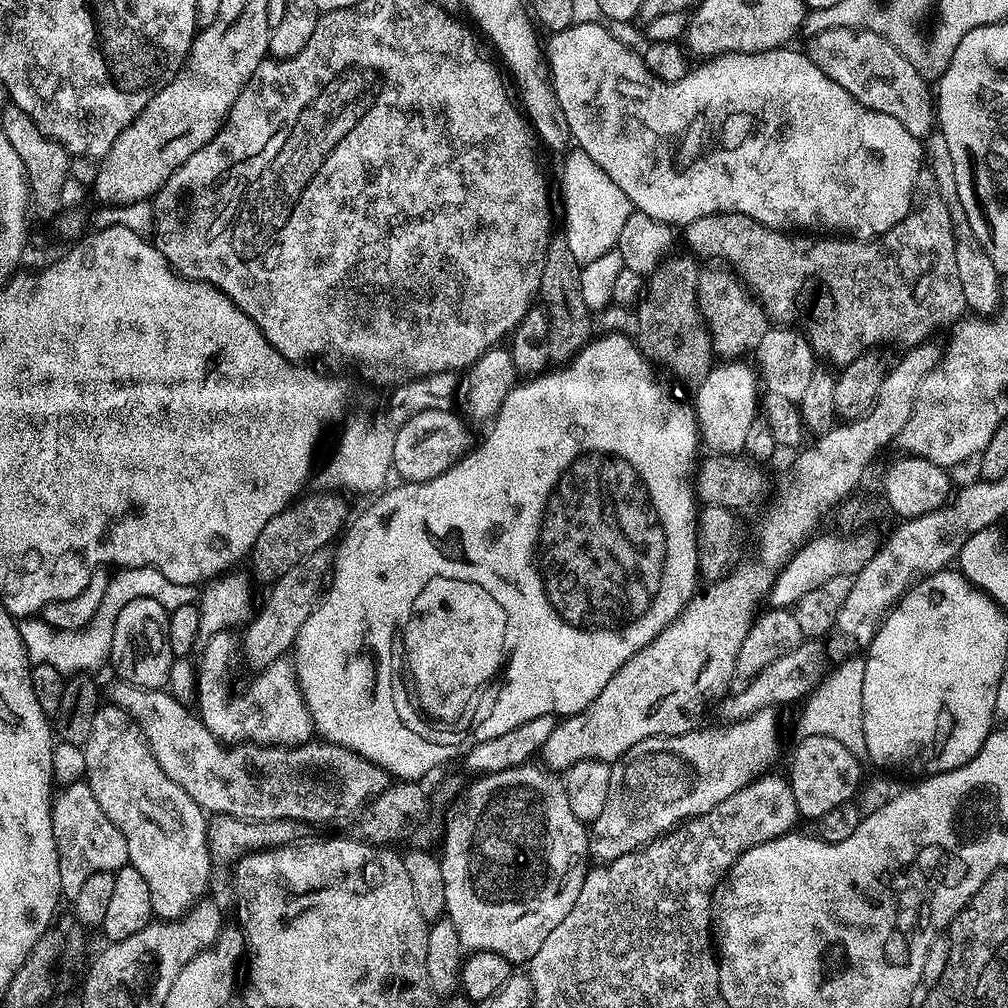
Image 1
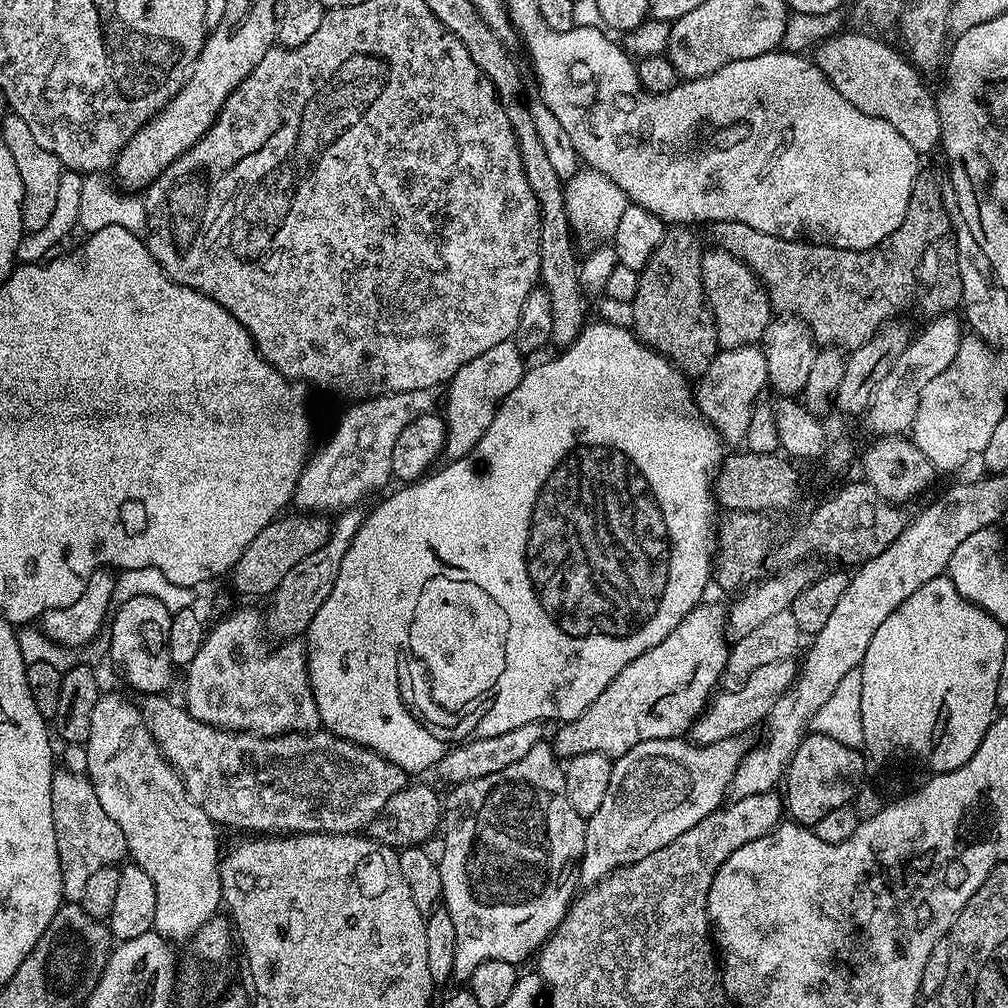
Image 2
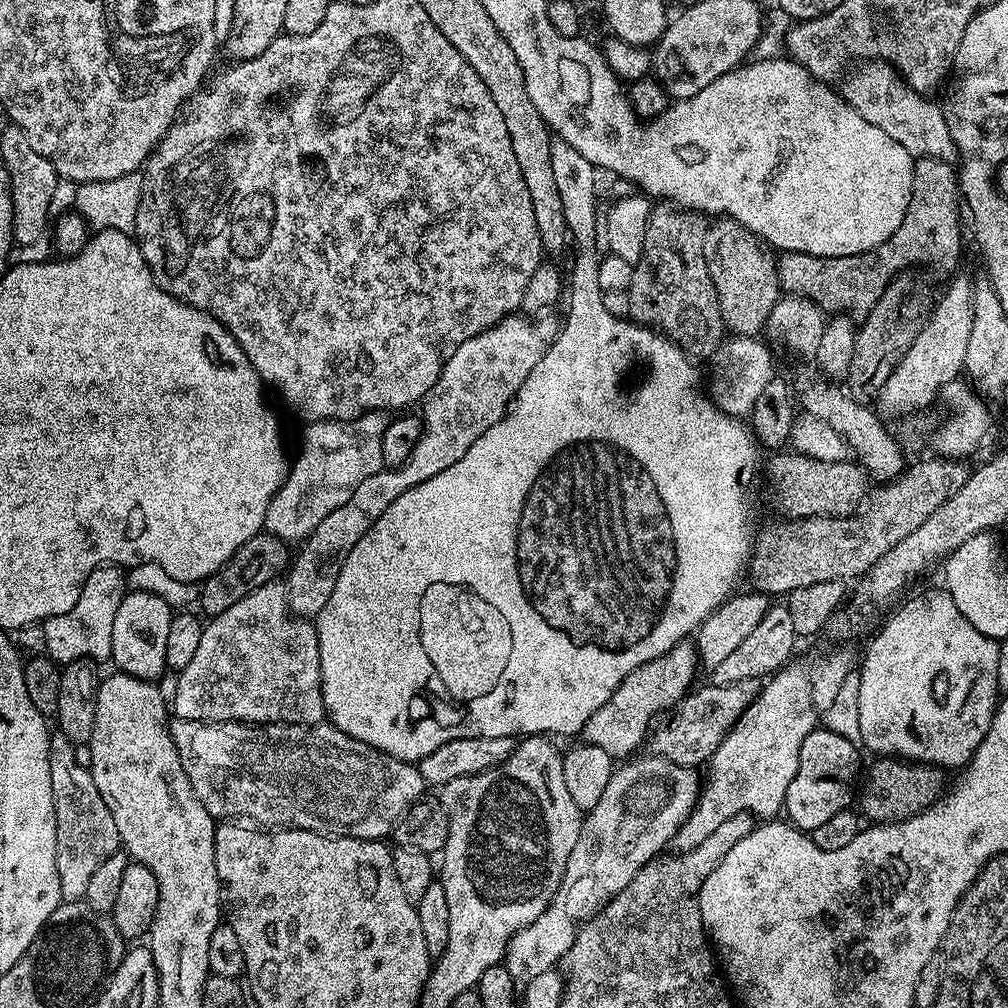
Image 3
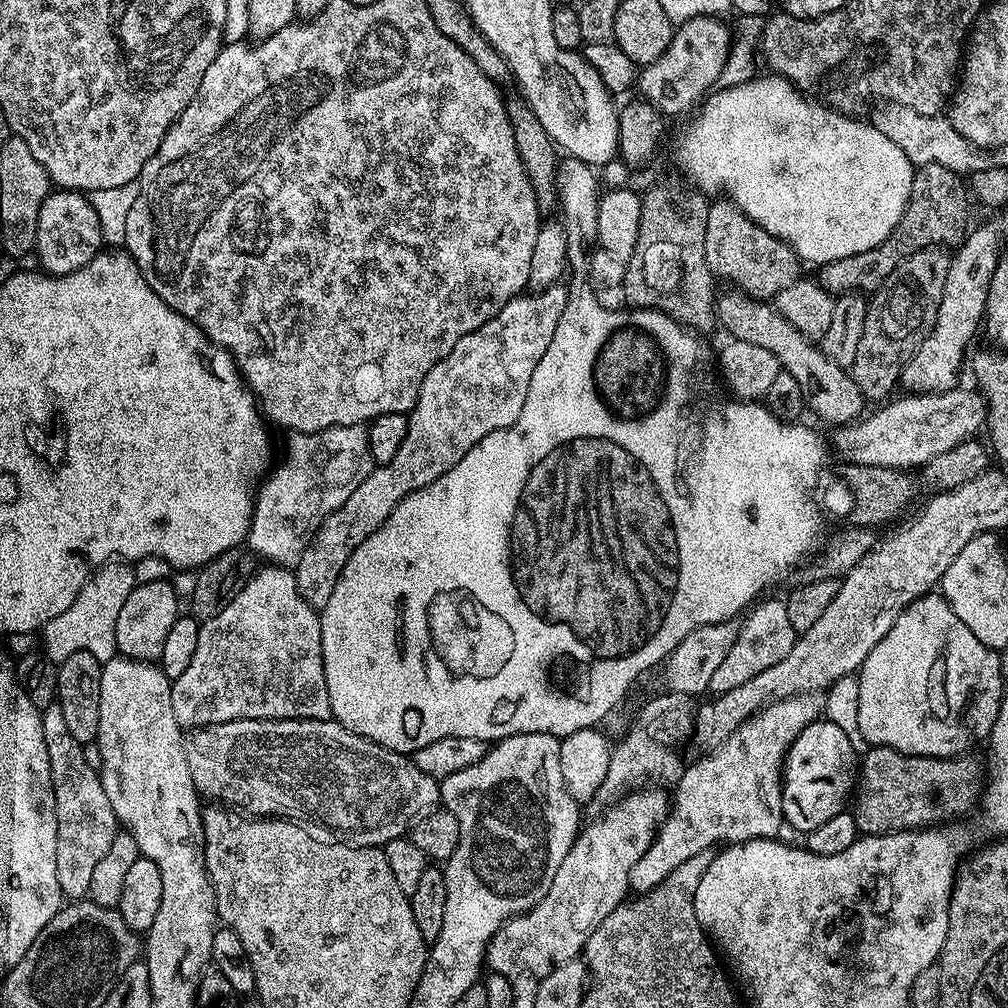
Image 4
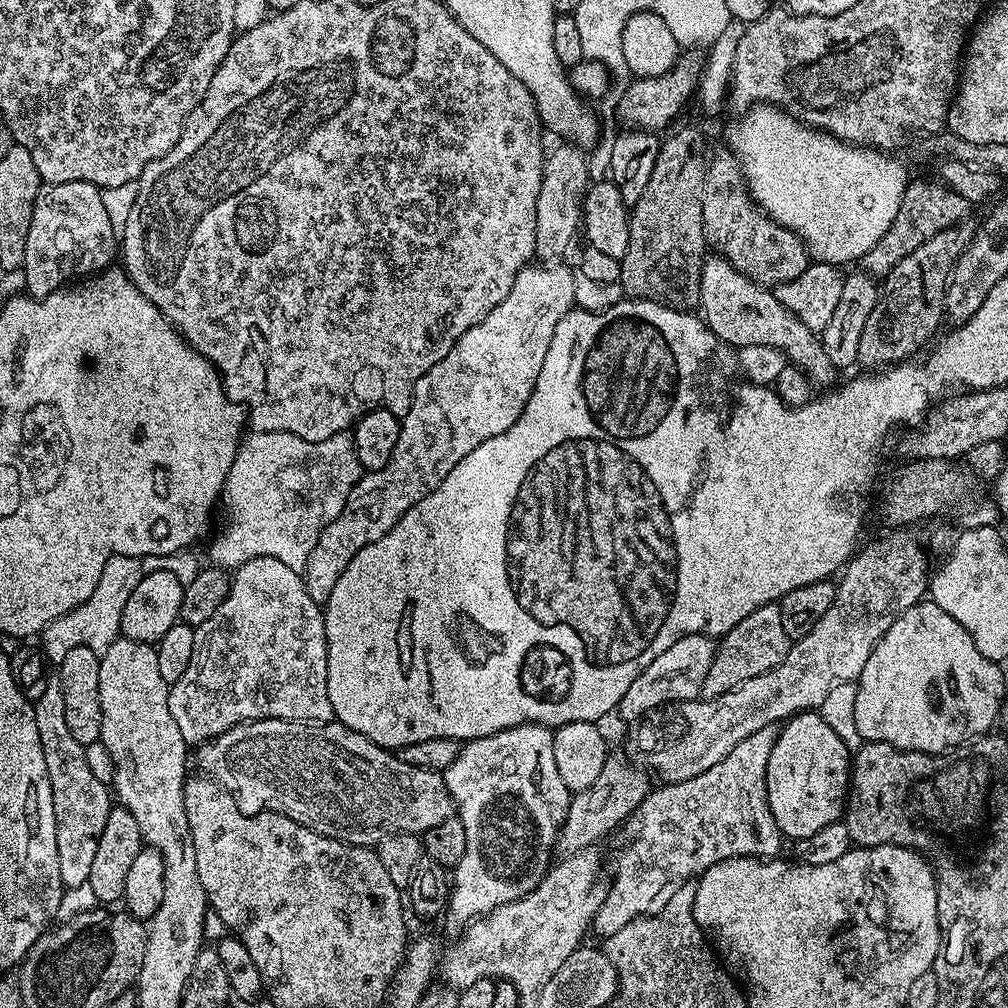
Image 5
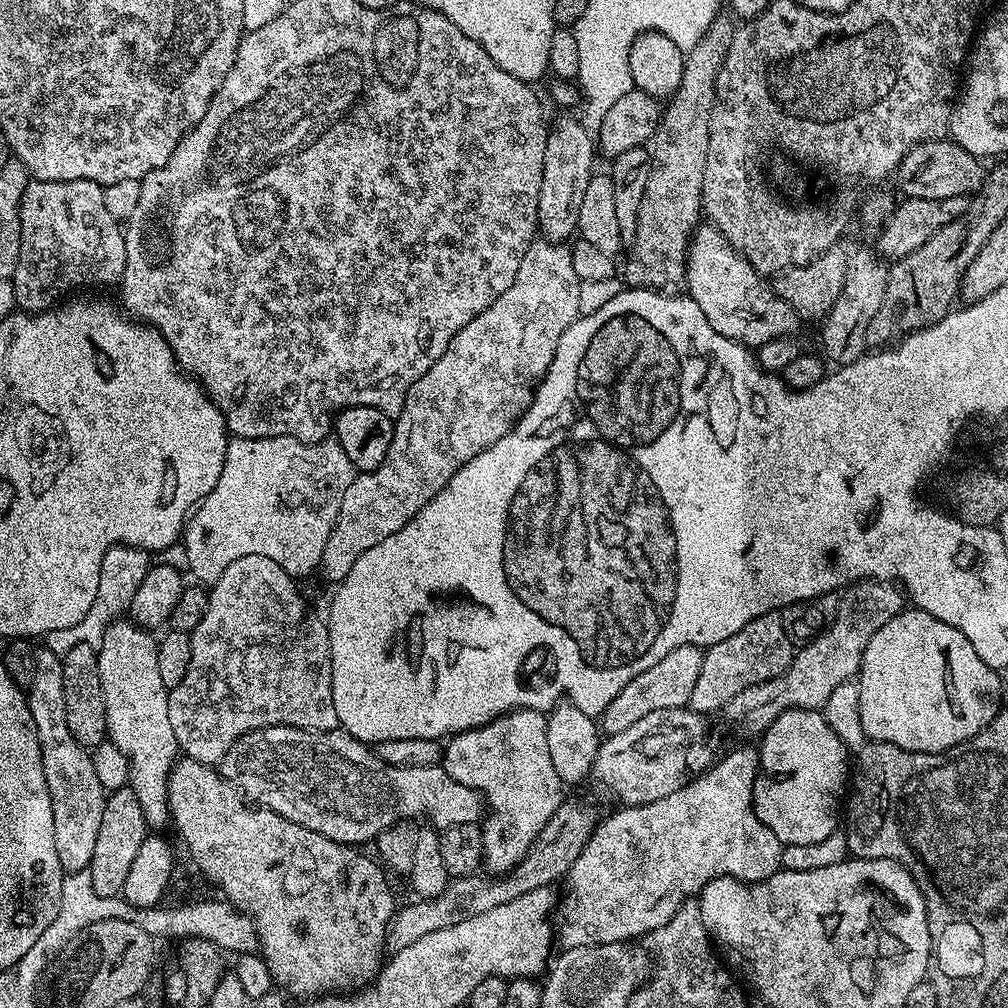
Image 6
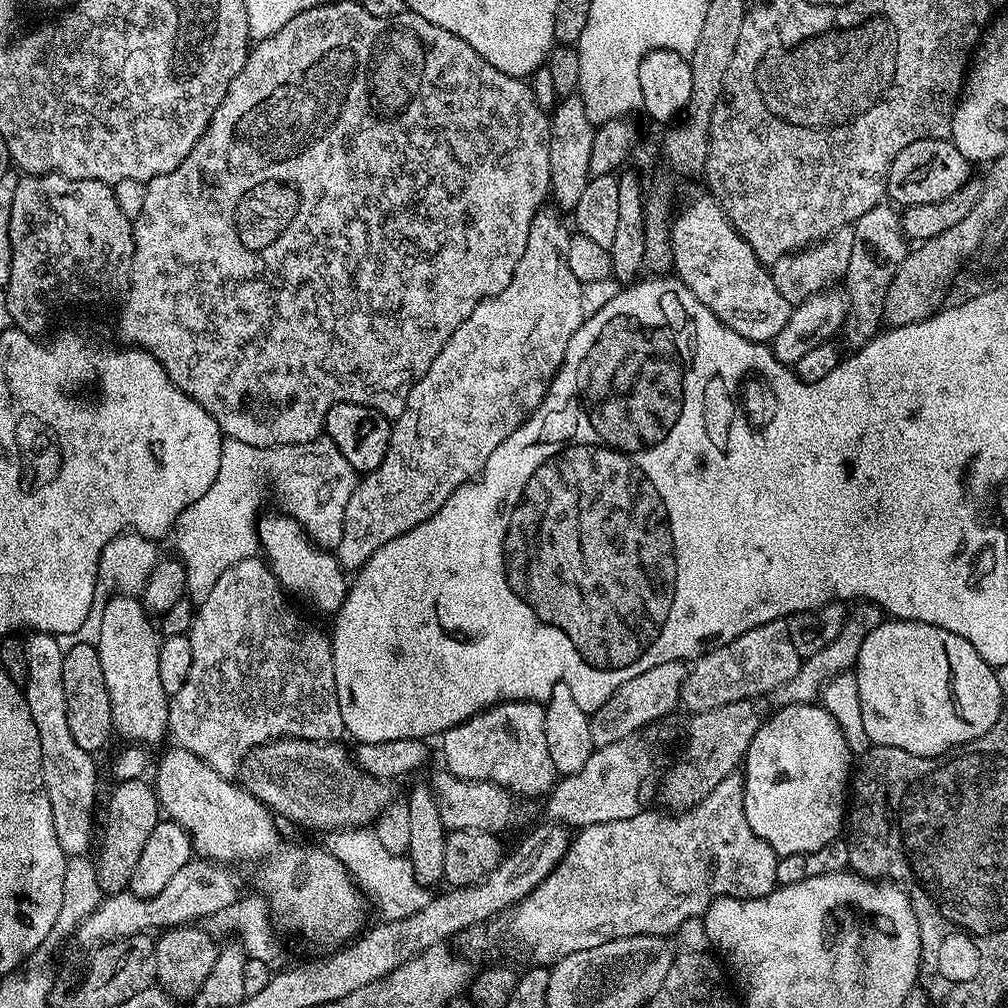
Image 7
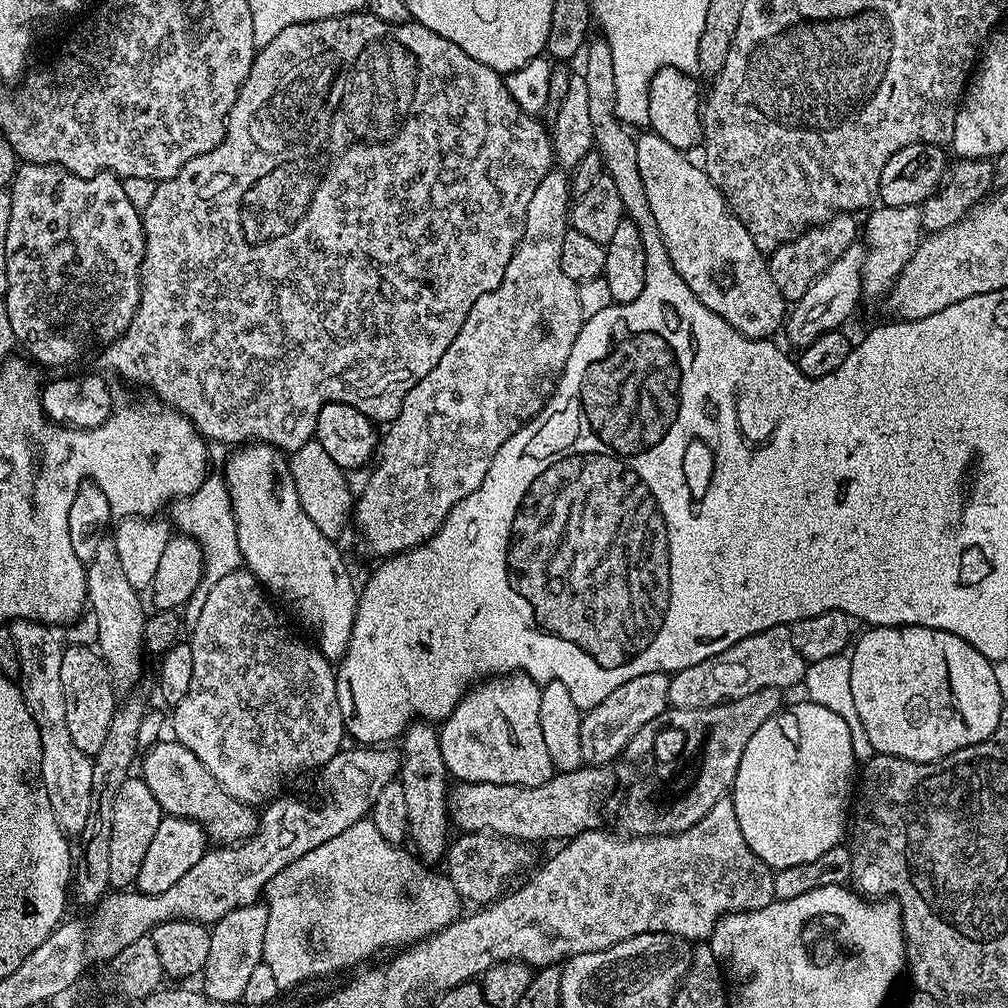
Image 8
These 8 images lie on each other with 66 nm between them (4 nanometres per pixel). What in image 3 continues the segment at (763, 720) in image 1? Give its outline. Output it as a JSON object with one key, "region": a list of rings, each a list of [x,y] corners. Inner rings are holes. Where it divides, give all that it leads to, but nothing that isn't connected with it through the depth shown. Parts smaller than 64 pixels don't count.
{"region":[[[651,754],[639,756],[621,763],[624,765],[621,768],[619,765],[613,771],[610,782],[606,782],[602,798],[598,798],[598,806],[591,808],[581,819],[578,842],[574,842],[574,850],[570,850],[562,882],[550,906],[546,906],[546,910],[530,926],[518,930],[510,938],[502,963],[517,982],[527,982],[537,972],[553,971],[564,959],[570,946],[574,946],[574,938],[580,932],[580,925],[591,916],[595,916],[600,909],[605,908],[644,867],[665,851],[663,848],[667,844],[673,843],[680,825],[695,808],[700,798],[702,784],[699,779],[696,781],[696,772],[693,769],[675,764],[664,756]]]}

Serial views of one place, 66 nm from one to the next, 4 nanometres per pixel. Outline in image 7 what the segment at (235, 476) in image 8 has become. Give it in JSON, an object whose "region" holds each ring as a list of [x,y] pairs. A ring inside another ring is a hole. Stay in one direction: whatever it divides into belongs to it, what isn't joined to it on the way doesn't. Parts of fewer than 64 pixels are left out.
{"region":[[[285,514],[266,515],[259,521],[259,547],[266,557],[266,563],[278,578],[280,587],[293,597],[301,596],[320,612],[335,614],[342,606],[348,593],[349,577],[331,551],[321,550],[304,532],[298,521]]]}

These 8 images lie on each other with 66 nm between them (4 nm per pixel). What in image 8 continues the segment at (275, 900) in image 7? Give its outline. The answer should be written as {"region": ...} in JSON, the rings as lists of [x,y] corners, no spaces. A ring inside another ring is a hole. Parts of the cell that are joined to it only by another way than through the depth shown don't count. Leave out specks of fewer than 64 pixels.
{"region":[[[174,738],[161,739],[143,753],[142,764],[143,760],[142,779],[146,786],[150,786],[150,794],[158,798],[158,806],[165,814],[186,816],[196,821],[203,827],[207,839],[220,846],[247,840],[256,833],[257,809],[230,798],[226,790],[218,786],[214,774],[210,774],[210,770],[206,770],[206,766],[202,766],[202,762],[198,762],[198,758],[194,758],[194,754]]]}

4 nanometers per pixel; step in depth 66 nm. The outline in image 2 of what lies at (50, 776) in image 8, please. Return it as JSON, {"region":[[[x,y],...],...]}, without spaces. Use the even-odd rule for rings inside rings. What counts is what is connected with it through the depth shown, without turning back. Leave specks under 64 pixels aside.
{"region":[[[65,770],[53,771],[52,813],[54,838],[58,842],[58,862],[62,866],[64,899],[78,902],[90,874],[119,865],[128,856],[126,838],[122,830],[118,830],[118,822],[114,822],[114,818],[102,810],[102,802],[98,802],[98,794],[94,794],[94,786],[87,775],[76,775]]]}

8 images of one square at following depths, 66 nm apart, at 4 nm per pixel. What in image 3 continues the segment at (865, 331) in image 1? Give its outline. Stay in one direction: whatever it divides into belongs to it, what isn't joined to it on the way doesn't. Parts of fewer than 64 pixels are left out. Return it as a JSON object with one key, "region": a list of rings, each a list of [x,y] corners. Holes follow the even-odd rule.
{"region":[[[933,156],[915,157],[914,163],[912,165],[912,193],[910,194],[910,202],[906,206],[906,214],[902,218],[902,226],[898,226],[898,230],[894,230],[894,234],[890,234],[890,238],[886,238],[886,242],[882,242],[882,246],[878,246],[877,248],[875,248],[874,250],[870,250],[869,252],[863,252],[862,254],[854,254],[853,256],[843,256],[842,258],[826,258],[825,256],[815,256],[814,254],[798,254],[797,252],[783,253],[783,255],[781,255],[779,257],[778,263],[776,265],[776,269],[778,270],[778,274],[780,275],[781,289],[783,289],[783,291],[785,293],[788,293],[788,294],[791,294],[794,296],[805,296],[806,298],[810,298],[813,302],[815,302],[817,304],[817,306],[824,309],[825,313],[843,314],[849,318],[857,318],[856,316],[858,316],[858,318],[864,318],[868,315],[869,312],[871,312],[872,307],[874,307],[874,305],[878,302],[878,300],[880,298],[882,298],[882,294],[885,292],[886,289],[888,289],[888,284],[895,278],[895,276],[900,275],[900,273],[902,273],[902,272],[909,271],[909,269],[911,269],[913,266],[920,266],[920,265],[916,265],[916,264],[937,264],[937,266],[940,267],[942,271],[948,272],[947,274],[952,274],[952,273],[955,273],[957,271],[956,263],[958,263],[960,260],[960,228],[961,228],[961,232],[962,232],[962,221],[960,219],[960,206],[961,206],[960,189],[958,187],[957,169],[955,167],[953,167],[953,165],[951,163],[949,163],[949,161],[939,160],[938,158],[934,158]]]}

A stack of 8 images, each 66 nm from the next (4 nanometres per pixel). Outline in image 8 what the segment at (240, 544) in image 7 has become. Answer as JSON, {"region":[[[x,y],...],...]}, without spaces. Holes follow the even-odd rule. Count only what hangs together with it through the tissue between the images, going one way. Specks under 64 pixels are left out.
{"region":[[[315,440],[304,443],[298,451],[291,453],[288,461],[298,490],[299,504],[307,517],[318,526],[324,536],[339,539],[354,506],[354,496],[353,493],[350,494],[345,471],[337,466],[325,448]],[[210,474],[202,486],[194,494],[177,497],[170,506],[170,515],[173,525],[178,526],[177,531],[186,536],[192,536],[199,542],[203,552],[203,578],[194,594],[184,604],[181,621],[185,629],[198,626],[199,615],[202,614],[203,605],[213,586],[217,585],[226,574],[237,571],[242,565],[241,548],[237,542],[236,520],[232,514],[232,500],[229,498],[228,488],[221,475]]]}

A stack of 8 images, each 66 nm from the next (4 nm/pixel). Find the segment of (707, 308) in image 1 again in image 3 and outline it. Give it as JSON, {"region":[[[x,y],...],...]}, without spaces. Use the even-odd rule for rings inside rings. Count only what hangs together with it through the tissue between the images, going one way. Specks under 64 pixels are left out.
{"region":[[[716,218],[709,223],[704,253],[718,294],[725,329],[732,336],[759,337],[765,331],[770,310],[774,310],[782,295],[780,275],[776,269],[777,257],[767,243],[746,230],[746,226],[727,218]]]}

